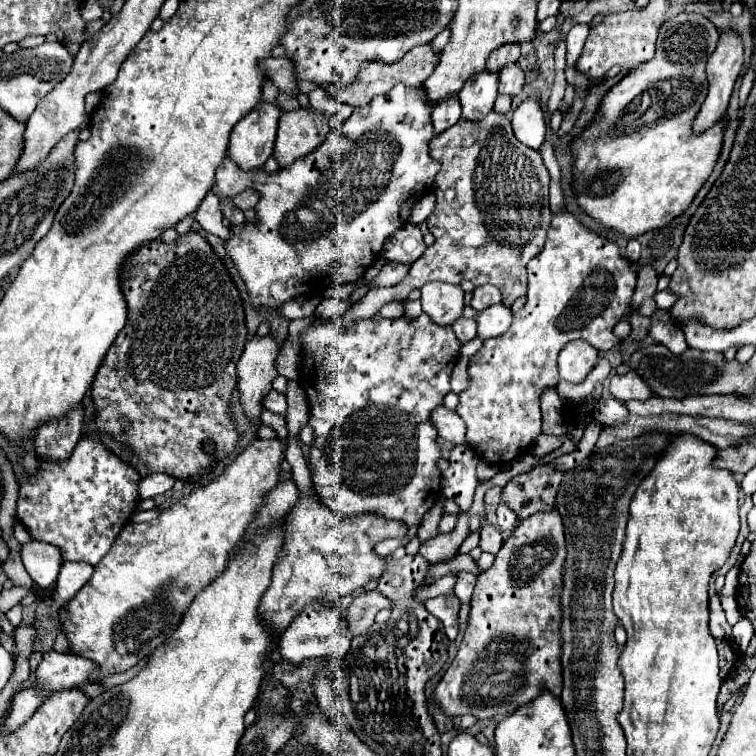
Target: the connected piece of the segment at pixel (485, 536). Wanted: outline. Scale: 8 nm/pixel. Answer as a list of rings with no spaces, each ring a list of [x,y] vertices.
[[[487,522],[487,524],[481,528],[481,542],[479,542],[481,550],[483,550],[483,552],[489,552],[489,554],[497,554],[497,550],[501,548],[501,542],[503,542],[501,532]]]

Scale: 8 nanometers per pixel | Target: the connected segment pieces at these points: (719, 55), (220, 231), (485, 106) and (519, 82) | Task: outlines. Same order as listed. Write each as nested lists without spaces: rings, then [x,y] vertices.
[[[735,30],[723,32],[723,34],[719,36],[719,42],[717,42],[715,52],[711,54],[711,58],[709,58],[709,62],[707,62],[709,94],[707,94],[707,98],[705,98],[705,102],[703,102],[703,106],[701,106],[699,114],[697,114],[697,118],[695,118],[695,122],[693,122],[693,124],[695,124],[695,126],[693,126],[695,132],[707,130],[709,126],[717,124],[717,122],[723,118],[723,114],[725,114],[725,110],[727,110],[727,106],[729,106],[729,98],[731,98],[733,86],[735,86],[735,80],[737,80],[737,76],[739,76],[739,72],[741,72],[741,68],[743,68],[743,60],[745,60],[745,52],[743,52],[743,40],[741,40],[741,36],[739,36]]]
[[[209,192],[203,198],[201,206],[195,212],[195,220],[201,224],[201,228],[205,232],[211,232],[211,234],[215,234],[219,238],[229,238],[229,228],[225,228],[223,222],[221,222],[223,214],[219,210],[219,198],[213,192]]]
[[[485,70],[485,74],[471,78],[461,88],[459,102],[463,108],[463,118],[471,122],[483,120],[493,110],[495,98],[497,98],[497,74]]]
[[[513,64],[513,66],[505,66],[505,70],[501,70],[499,74],[499,94],[507,94],[511,98],[515,98],[525,86],[525,74],[523,70]]]

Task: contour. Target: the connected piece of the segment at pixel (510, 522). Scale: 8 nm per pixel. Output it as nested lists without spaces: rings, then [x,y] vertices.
[[[499,502],[497,516],[499,516],[497,520],[499,520],[501,530],[513,530],[513,526],[517,526],[517,518],[515,518],[515,514],[509,510],[509,506],[505,502]]]

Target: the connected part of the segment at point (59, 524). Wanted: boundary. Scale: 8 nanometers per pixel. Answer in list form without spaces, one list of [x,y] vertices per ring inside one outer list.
[[[79,438],[75,450],[65,462],[49,462],[45,458],[37,460],[35,474],[27,476],[19,488],[17,520],[27,528],[31,540],[41,540],[57,546],[65,562],[87,562],[91,566],[97,566],[97,562],[105,556],[105,552],[119,536],[121,528],[139,510],[139,482],[139,472],[131,464],[123,462],[117,454],[107,450],[97,438]]]

